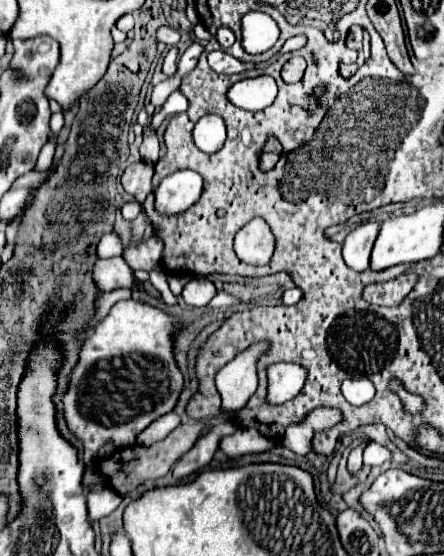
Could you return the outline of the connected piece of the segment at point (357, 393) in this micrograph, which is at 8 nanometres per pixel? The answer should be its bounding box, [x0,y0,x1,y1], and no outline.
[341,380,375,406]

